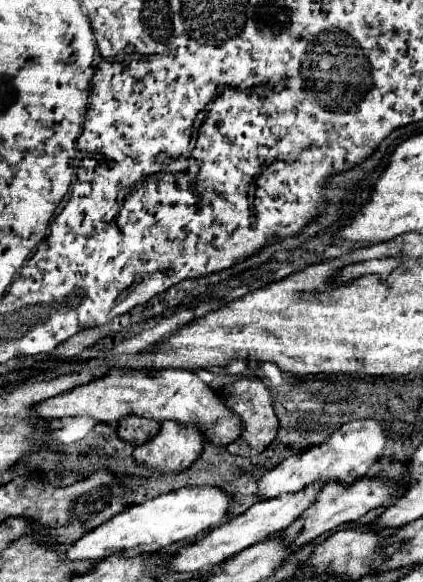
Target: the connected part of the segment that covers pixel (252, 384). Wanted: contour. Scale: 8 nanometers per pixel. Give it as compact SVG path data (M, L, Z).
M236 379L236 383L226 385L220 391L220 397L242 419L242 427L244 427L242 437L238 441L234 441L232 447L226 447L226 451L230 451L234 455L240 455L240 457L260 455L278 435L278 417L272 409L270 391L258 379Z

